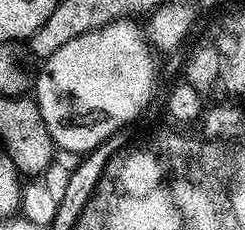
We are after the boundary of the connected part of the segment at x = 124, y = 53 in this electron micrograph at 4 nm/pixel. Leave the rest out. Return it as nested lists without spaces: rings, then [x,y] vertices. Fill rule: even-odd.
[[[128,19],[83,34],[48,56],[35,76],[35,99],[54,145],[82,154],[129,126],[153,96],[153,56],[146,33]]]

